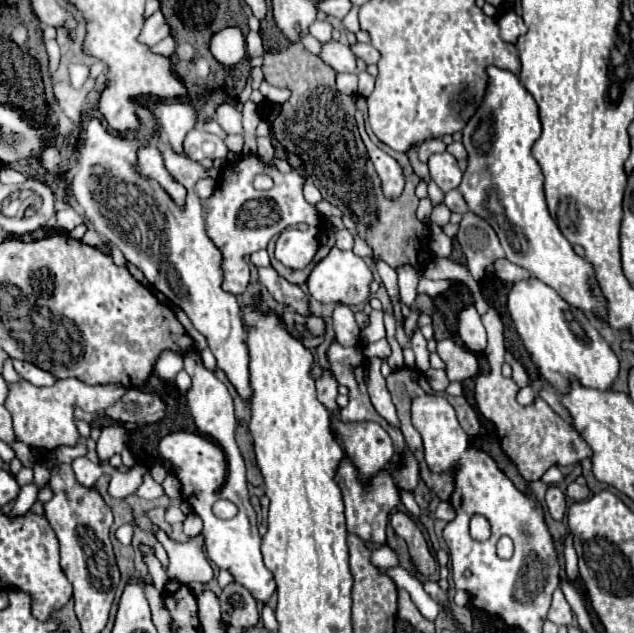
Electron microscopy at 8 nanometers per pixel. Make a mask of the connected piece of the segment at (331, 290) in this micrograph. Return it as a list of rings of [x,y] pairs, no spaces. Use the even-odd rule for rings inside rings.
[[[334,246],[328,256],[320,264],[316,264],[312,274],[308,276],[306,286],[308,286],[310,296],[316,298],[318,302],[326,302],[326,304],[338,302],[338,304],[346,304],[346,306],[358,306],[368,300],[370,282],[372,282],[372,274],[370,274],[366,262],[362,258],[358,258],[354,252],[350,252],[350,250],[344,252]]]

